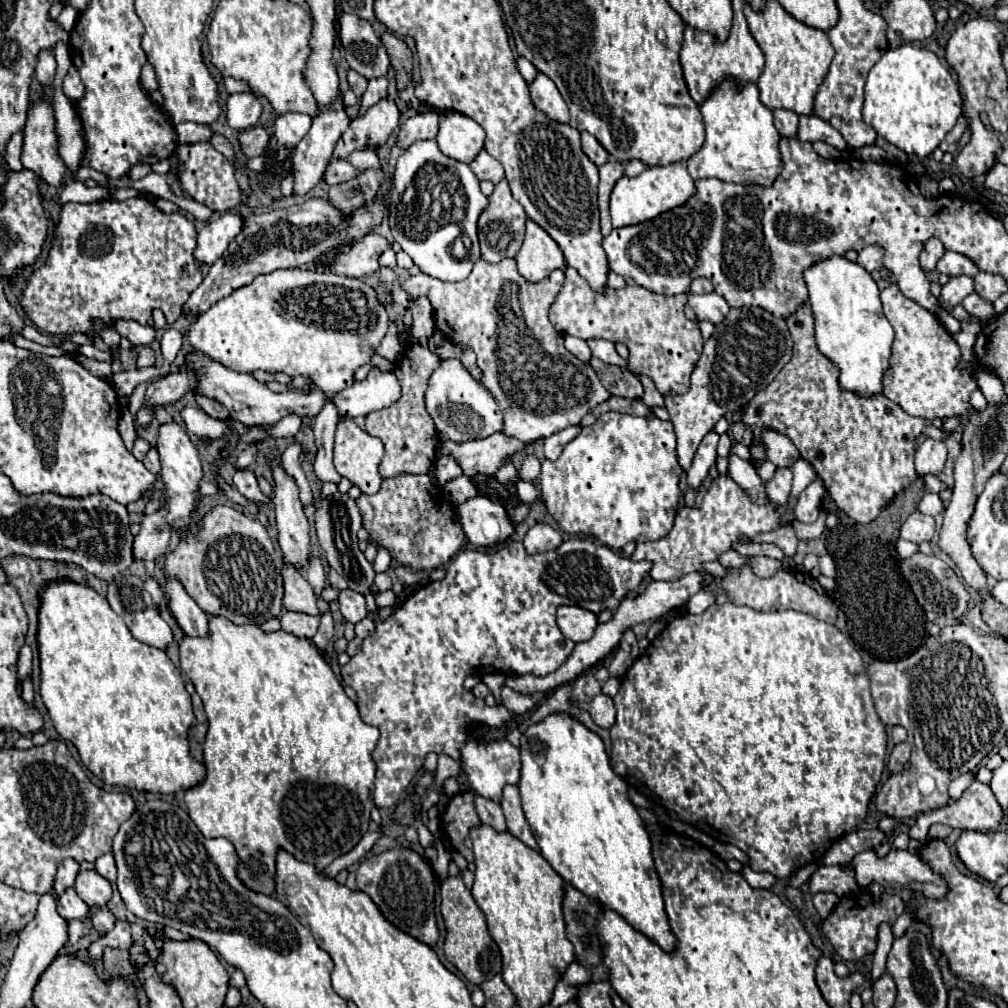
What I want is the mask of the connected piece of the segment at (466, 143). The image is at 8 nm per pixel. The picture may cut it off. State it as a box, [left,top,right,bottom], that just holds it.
[437,113,485,163]

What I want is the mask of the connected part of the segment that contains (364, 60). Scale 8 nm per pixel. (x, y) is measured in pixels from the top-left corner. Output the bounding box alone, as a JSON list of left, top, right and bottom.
[339,13,389,79]

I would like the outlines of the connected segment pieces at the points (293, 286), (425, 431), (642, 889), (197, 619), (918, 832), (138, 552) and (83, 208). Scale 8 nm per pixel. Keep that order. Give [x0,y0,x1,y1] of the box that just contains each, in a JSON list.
[[187,267,387,397],[365,345,441,477],[517,713,675,951],[165,577,207,635],[909,781,1003,839],[133,511,171,559],[21,197,203,351]]

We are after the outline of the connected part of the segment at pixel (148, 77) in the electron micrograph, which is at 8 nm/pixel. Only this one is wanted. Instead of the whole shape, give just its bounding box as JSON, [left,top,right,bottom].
[141,62,158,92]

